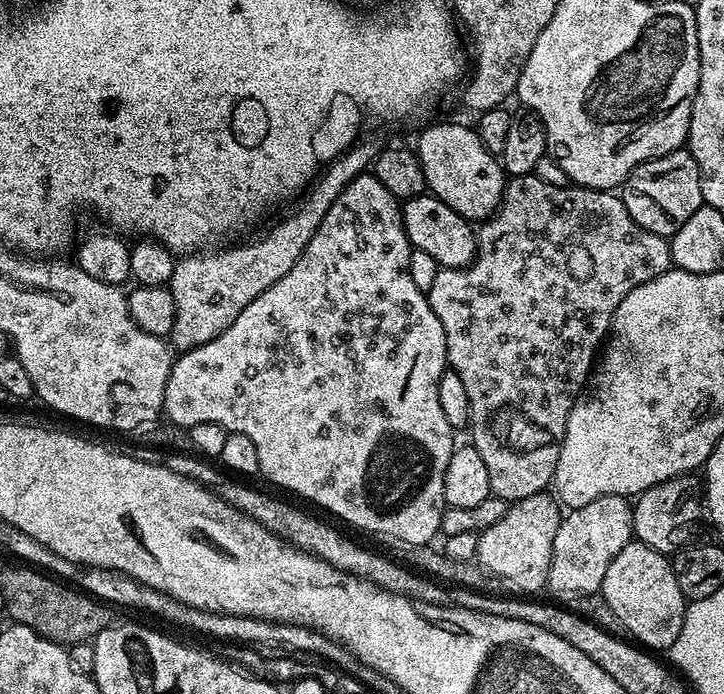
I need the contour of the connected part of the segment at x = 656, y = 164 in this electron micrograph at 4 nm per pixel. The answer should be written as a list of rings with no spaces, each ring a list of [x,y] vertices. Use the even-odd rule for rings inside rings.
[[[687,147],[676,148],[639,164],[622,185],[622,199],[630,218],[654,234],[671,238],[699,207],[705,205],[698,162]]]

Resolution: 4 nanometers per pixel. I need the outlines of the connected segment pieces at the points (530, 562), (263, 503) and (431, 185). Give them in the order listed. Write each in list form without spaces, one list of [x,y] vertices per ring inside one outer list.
[[[547,491],[535,492],[530,498],[515,501],[508,513],[494,526],[479,533],[476,556],[485,573],[497,576],[508,584],[513,584],[520,594],[536,594],[548,582],[548,571],[554,550],[554,534],[562,519],[562,508],[555,495]]]
[[[231,475],[216,476],[210,481],[211,487],[217,496],[230,506],[234,506],[242,514],[254,518],[266,530],[273,532],[281,540],[287,540],[295,548],[300,548],[303,552],[309,552],[311,556],[317,556],[319,560],[324,560],[327,564],[332,564],[336,568],[341,568],[343,572],[350,572],[353,576],[360,577],[361,580],[368,580],[377,588],[384,588],[388,592],[397,592],[406,597],[407,600],[415,600],[422,604],[432,604],[432,588],[437,581],[407,567],[399,568],[388,556],[383,556],[380,552],[371,552],[368,548],[363,548],[360,544],[355,544],[348,536],[343,536],[335,523],[327,524],[324,520],[319,520],[316,516],[311,516],[308,512],[303,512],[300,508],[295,508],[292,504],[287,504],[284,500],[279,500],[276,496],[267,496],[264,492],[259,492],[256,488],[247,488],[247,483],[233,478]]]
[[[432,124],[420,136],[420,141],[414,144],[416,156],[422,162],[422,174],[428,183],[427,191],[437,196],[450,210],[465,216],[469,222],[483,222],[495,212],[504,193],[506,173],[497,157],[482,146],[482,138],[475,127],[464,124]]]

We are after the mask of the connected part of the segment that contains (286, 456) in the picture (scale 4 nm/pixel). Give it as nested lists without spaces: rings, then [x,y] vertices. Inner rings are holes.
[[[371,174],[355,176],[346,186],[346,190],[342,190],[342,194],[338,194],[334,206],[330,206],[330,210],[326,210],[326,218],[322,218],[314,238],[310,238],[306,250],[302,250],[302,258],[298,258],[298,262],[294,262],[294,266],[290,266],[290,271],[282,278],[278,278],[278,282],[274,282],[274,286],[270,286],[270,290],[258,294],[258,298],[254,298],[254,302],[250,302],[250,306],[246,306],[246,310],[242,310],[242,314],[238,314],[238,318],[234,318],[231,326],[222,334],[218,334],[218,338],[214,338],[197,348],[192,348],[188,352],[180,352],[173,359],[170,378],[166,382],[163,415],[168,415],[166,417],[171,423],[187,430],[197,426],[199,423],[210,422],[222,426],[227,433],[241,432],[246,434],[246,438],[250,438],[250,442],[254,442],[254,450],[258,450],[258,466],[260,467],[259,475],[261,477],[265,476],[270,483],[277,484],[278,487],[285,488],[288,492],[297,492],[298,495],[305,496],[308,500],[313,500],[318,507],[325,508],[328,512],[333,512],[337,516],[337,518],[335,517],[337,521],[345,520],[346,523],[353,524],[354,527],[361,528],[364,532],[373,532],[376,536],[389,536],[392,540],[401,540],[401,545],[404,546],[431,545],[435,541],[432,539],[438,536],[440,532],[440,519],[446,507],[444,503],[444,483],[446,482],[446,466],[450,466],[450,458],[454,447],[454,441],[452,441],[454,430],[450,426],[450,422],[446,422],[446,414],[442,414],[442,406],[438,403],[438,382],[448,368],[446,334],[442,330],[442,322],[438,318],[438,314],[434,314],[434,310],[428,305],[427,295],[422,290],[418,290],[418,286],[414,286],[414,278],[410,278],[408,267],[410,266],[412,249],[412,243],[408,241],[408,235],[404,229],[404,213],[401,201],[397,200],[394,194],[390,194],[390,190],[386,190],[386,186],[382,186],[382,182],[378,182],[376,176]]]

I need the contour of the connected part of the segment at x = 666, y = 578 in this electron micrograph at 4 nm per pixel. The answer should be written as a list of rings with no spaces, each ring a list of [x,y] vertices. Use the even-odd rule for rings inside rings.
[[[639,542],[622,546],[606,570],[600,592],[603,603],[615,614],[617,625],[621,629],[624,627],[637,645],[648,650],[671,649],[674,638],[678,638],[682,630],[686,601],[682,590],[678,590],[678,578],[674,578],[674,570],[665,553]]]

